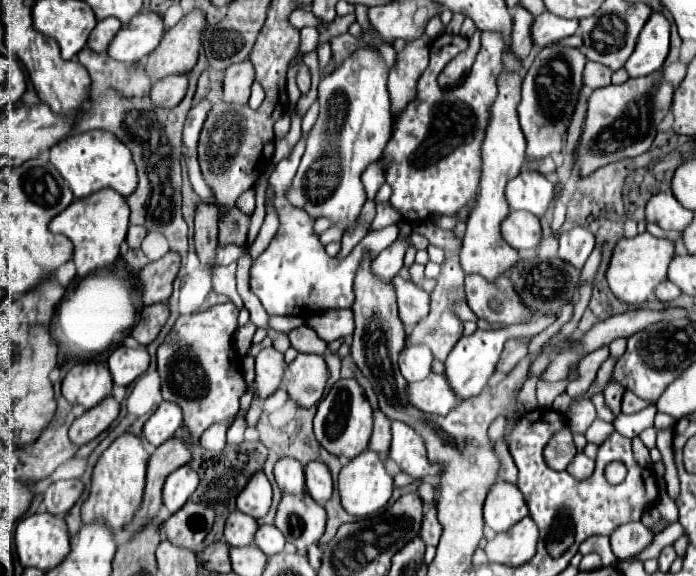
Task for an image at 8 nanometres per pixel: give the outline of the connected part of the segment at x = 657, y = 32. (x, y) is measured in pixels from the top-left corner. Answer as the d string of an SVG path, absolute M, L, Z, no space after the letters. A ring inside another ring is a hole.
M654 12L648 18L648 24L644 24L640 40L636 42L636 50L628 58L628 64L624 66L628 76L640 78L660 70L668 56L668 42L670 42L670 22L664 18L664 14Z

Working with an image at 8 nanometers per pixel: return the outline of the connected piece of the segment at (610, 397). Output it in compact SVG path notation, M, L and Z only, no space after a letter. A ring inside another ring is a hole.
M610 384L604 388L604 398L606 398L606 406L612 410L614 416L620 414L620 402L622 402L622 394L624 394L624 388L618 384Z

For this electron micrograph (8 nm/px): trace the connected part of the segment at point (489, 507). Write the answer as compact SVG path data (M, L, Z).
M496 480L484 502L484 520L494 532L504 532L528 514L522 492L516 484Z

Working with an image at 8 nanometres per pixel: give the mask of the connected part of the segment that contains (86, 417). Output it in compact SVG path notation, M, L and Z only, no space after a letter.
M106 396L104 402L96 404L96 408L86 410L80 418L70 426L70 440L76 446L82 446L102 434L120 414L120 402L114 396Z

